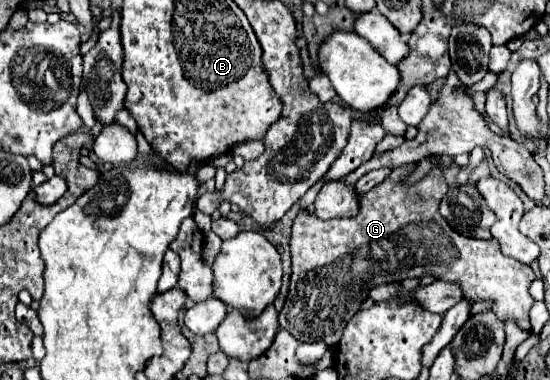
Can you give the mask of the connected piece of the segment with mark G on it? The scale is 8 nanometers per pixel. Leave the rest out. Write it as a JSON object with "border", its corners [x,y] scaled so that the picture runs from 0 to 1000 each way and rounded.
{"border":[[[756,432],[727,437],[698,479],[665,505],[655,521],[655,558],[644,574],[582,579],[571,558],[560,558],[560,547],[549,547],[542,558],[527,621],[527,663],[535,684],[531,737],[520,800],[509,821],[509,863],[524,868],[542,900],[593,900],[596,911],[611,911],[622,884],[622,868],[629,863],[636,837],[655,816],[655,800],[669,784],[673,758],[691,747],[731,742],[738,732],[767,732],[778,721],[796,721],[811,742],[836,747],[844,779],[855,795],[895,784],[895,816],[909,842],[935,837],[945,863],[964,863],[960,816],[971,800],[971,784],[960,768],[960,753],[971,737],[967,705],[960,695],[945,695],[916,674],[898,626],[865,632],[825,611],[796,558],[800,526],[815,505],[815,484],[804,463],[804,447],[785,442],[764,479],[742,484],[742,463],[753,442]]]}

